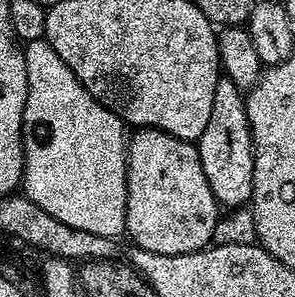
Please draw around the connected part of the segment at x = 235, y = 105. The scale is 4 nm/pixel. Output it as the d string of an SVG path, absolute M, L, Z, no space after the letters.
M219 76L216 96L212 98L212 116L196 144L204 179L208 179L208 187L212 187L212 195L219 206L245 206L254 186L254 140L250 134L243 90L238 89L230 77Z

